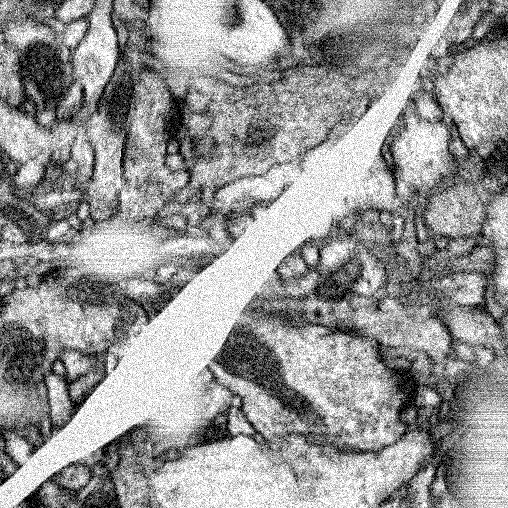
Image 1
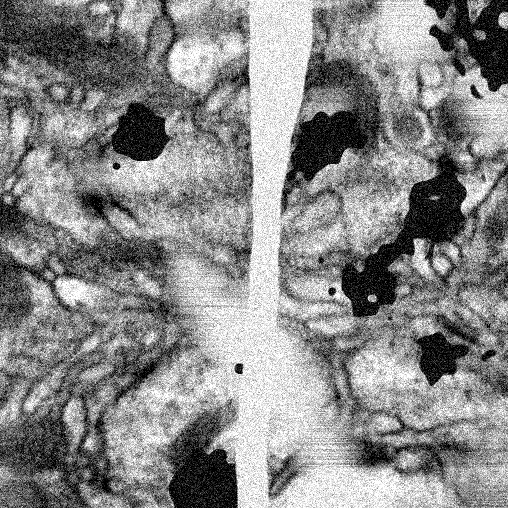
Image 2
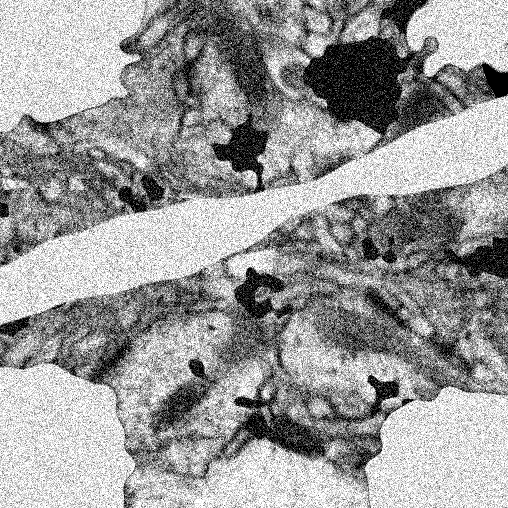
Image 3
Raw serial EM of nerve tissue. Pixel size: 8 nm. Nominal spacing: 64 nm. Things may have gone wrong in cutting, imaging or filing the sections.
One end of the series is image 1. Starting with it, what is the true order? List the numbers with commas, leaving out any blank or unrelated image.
1, 3, 2

